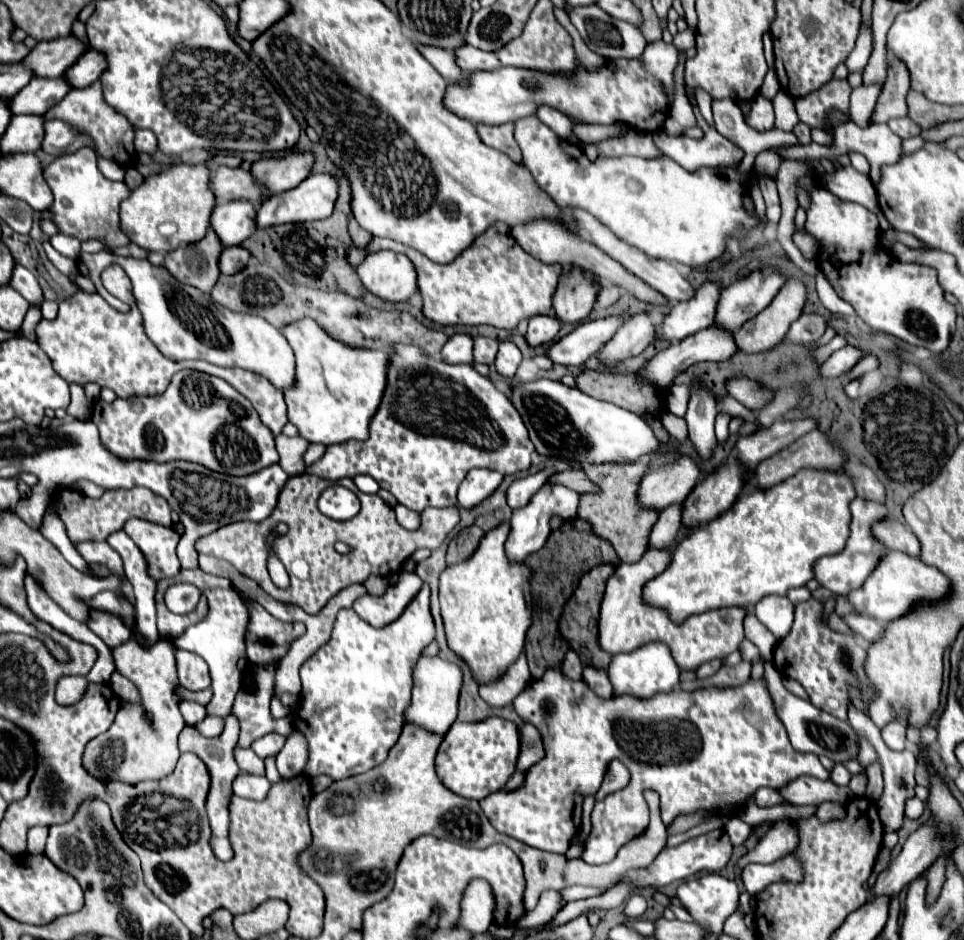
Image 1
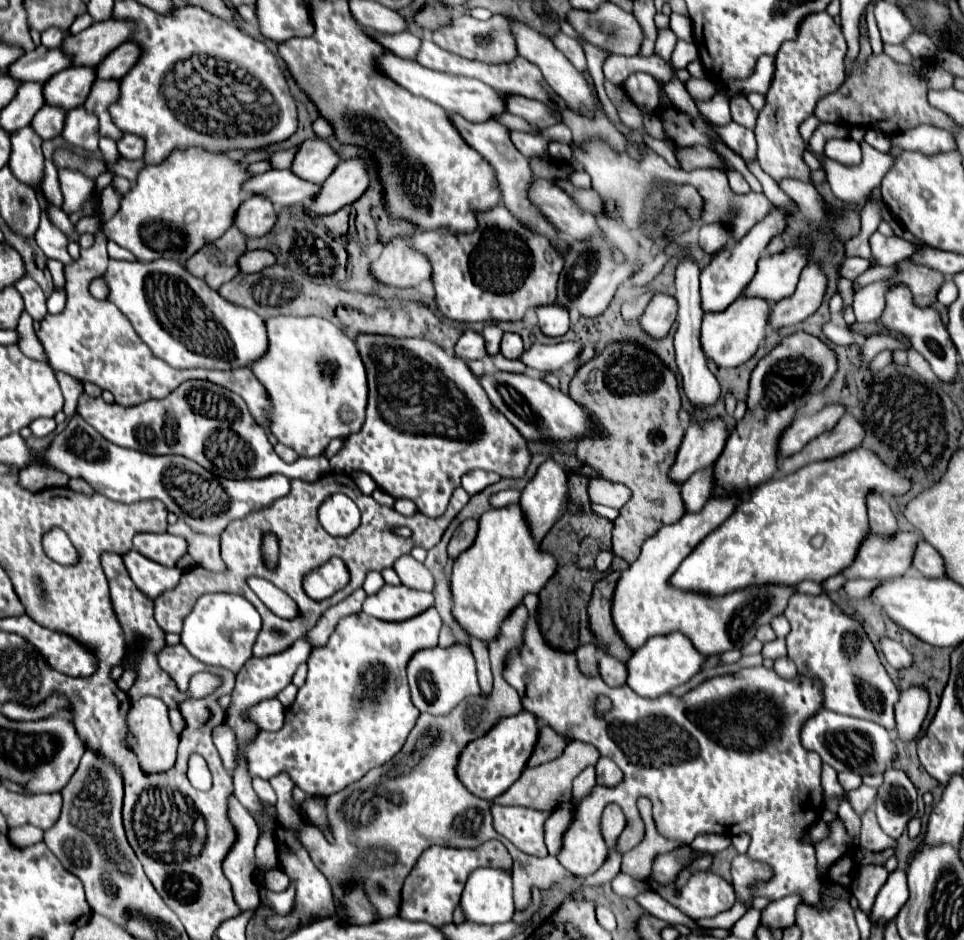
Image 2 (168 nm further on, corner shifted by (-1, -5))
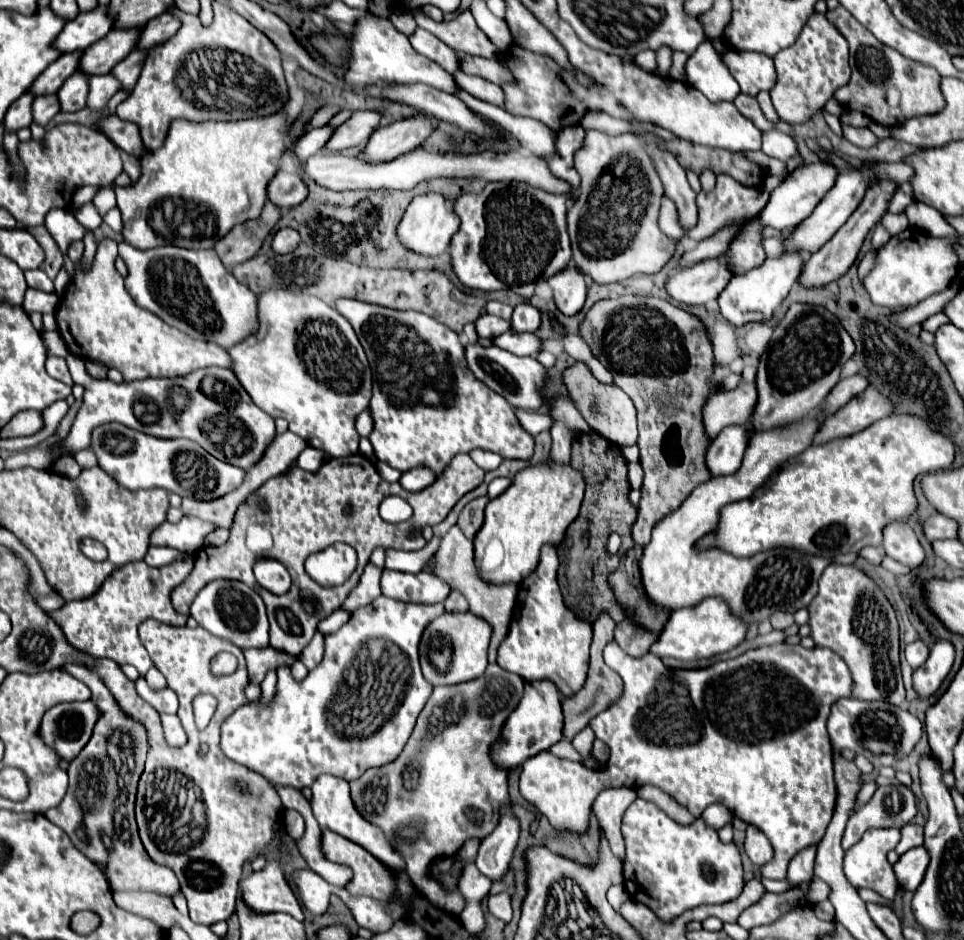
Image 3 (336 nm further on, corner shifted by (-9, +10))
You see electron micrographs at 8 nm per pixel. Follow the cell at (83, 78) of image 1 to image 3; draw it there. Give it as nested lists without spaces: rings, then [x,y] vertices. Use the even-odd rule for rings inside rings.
[[[163,13],[155,19],[151,19],[147,23],[147,27],[143,27],[143,33],[141,33],[141,41],[137,47],[141,49],[151,49],[159,43],[165,43],[167,39],[171,39],[181,27],[181,19],[173,13]]]

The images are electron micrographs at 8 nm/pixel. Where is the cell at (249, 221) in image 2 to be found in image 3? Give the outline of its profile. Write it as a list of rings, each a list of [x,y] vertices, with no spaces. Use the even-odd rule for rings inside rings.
[[[279,171],[277,177],[269,183],[269,199],[275,201],[281,209],[291,209],[305,201],[307,197],[307,185],[297,173]]]

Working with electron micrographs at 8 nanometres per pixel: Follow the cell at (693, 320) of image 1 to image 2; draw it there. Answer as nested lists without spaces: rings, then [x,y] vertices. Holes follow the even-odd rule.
[[[775,208],[765,220],[757,222],[757,226],[753,226],[743,236],[743,240],[739,240],[733,248],[727,248],[727,250],[719,252],[711,260],[711,264],[701,270],[701,310],[703,310],[703,314],[721,312],[729,304],[733,304],[733,300],[737,300],[741,296],[743,286],[755,276],[757,260],[761,258],[763,248],[769,244],[769,240],[773,236],[779,236],[785,230],[785,214],[787,214],[787,210]]]

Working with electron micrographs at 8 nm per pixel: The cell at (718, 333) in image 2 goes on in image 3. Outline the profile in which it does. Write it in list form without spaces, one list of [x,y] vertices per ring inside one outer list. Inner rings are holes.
[[[787,251],[787,253],[781,253],[773,259],[767,257],[763,261],[763,265],[751,269],[749,273],[735,275],[719,297],[721,315],[733,325],[745,325],[745,323],[751,323],[751,321],[771,319],[773,311],[783,303],[789,289],[797,283],[799,275],[801,275],[801,269],[803,269],[803,263],[805,263],[803,253]]]

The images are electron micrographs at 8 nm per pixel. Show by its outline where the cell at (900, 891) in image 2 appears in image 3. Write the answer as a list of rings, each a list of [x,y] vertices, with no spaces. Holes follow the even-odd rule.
[[[917,847],[907,851],[899,857],[899,861],[893,865],[893,871],[897,873],[899,885],[907,891],[915,891],[919,883],[923,881],[925,869],[929,865],[929,853],[925,847]]]

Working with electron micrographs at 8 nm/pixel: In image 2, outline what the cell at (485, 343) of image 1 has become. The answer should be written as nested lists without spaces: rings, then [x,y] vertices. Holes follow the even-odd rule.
[[[489,324],[485,326],[483,330],[483,338],[485,338],[485,350],[487,350],[487,356],[493,358],[495,354],[499,354],[499,344],[501,344],[501,328],[495,326],[495,324]]]

